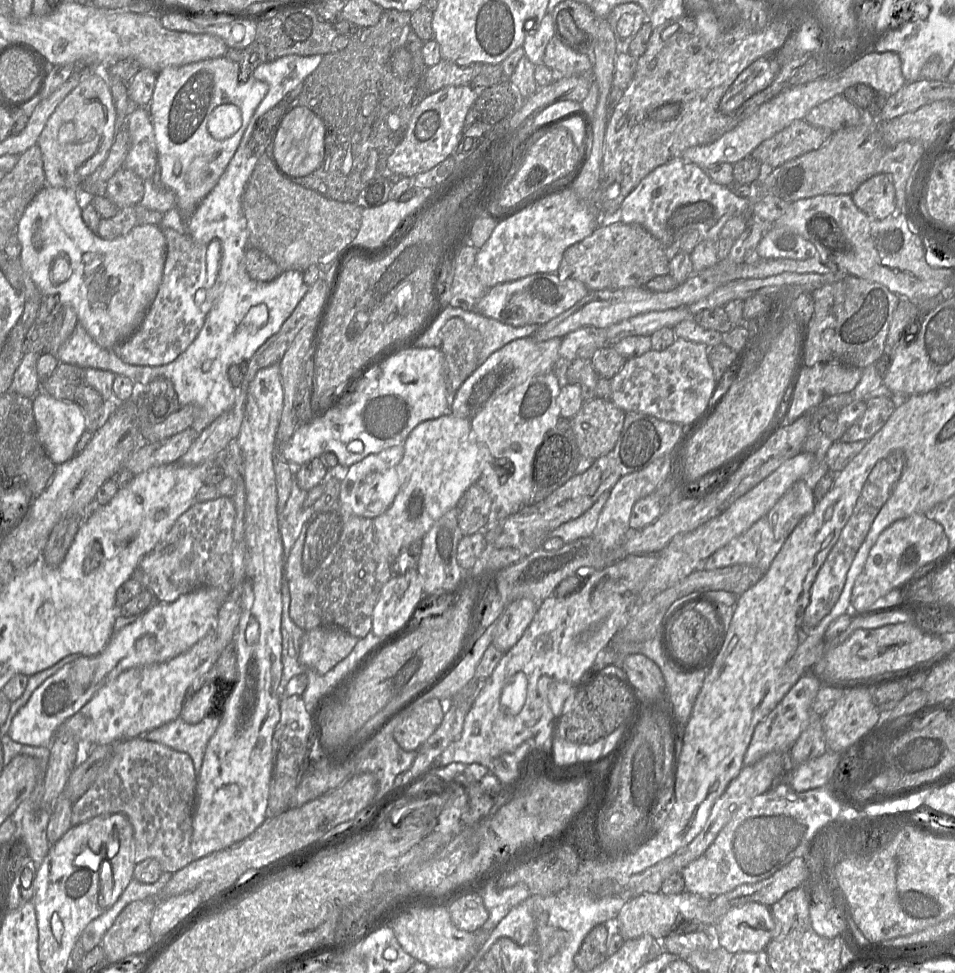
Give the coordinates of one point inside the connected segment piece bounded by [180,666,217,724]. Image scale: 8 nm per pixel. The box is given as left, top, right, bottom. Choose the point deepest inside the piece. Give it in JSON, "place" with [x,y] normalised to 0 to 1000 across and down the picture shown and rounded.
{"place":[206,726]}

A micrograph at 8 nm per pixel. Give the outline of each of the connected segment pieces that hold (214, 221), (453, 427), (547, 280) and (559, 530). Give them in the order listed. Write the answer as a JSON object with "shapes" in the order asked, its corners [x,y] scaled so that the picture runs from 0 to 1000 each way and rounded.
{"shapes":[[[[302,57],[279,63],[267,70],[265,79],[277,84],[281,94],[263,120],[250,151],[228,188],[210,207],[197,229],[187,218],[180,196],[164,189],[161,184],[150,187],[151,201],[147,210],[172,220],[168,232],[180,234],[190,240],[198,239],[214,253],[218,253],[223,246],[231,248],[232,265],[227,285],[227,306],[201,354],[183,371],[174,375],[138,375],[130,372],[118,359],[104,355],[82,332],[74,347],[67,351],[59,363],[64,373],[85,378],[108,379],[121,385],[134,386],[145,398],[151,398],[164,388],[177,390],[182,395],[190,418],[203,417],[203,434],[200,439],[206,444],[212,444],[245,416],[259,386],[263,369],[281,348],[292,341],[324,297],[317,288],[317,280],[313,277],[296,279],[283,290],[267,289],[258,279],[257,259],[262,250],[253,202],[272,162],[266,133],[271,120],[292,107],[304,94],[317,86],[336,65],[337,60],[338,57]]],[[[472,424],[447,432],[429,445],[416,479],[420,502],[409,520],[391,533],[395,563],[408,578],[423,562],[440,557],[462,530],[479,521],[489,502],[502,493],[502,464],[493,449],[493,432]]],[[[561,281],[511,297],[499,311],[498,321],[539,336],[568,334],[600,316],[617,300],[605,288],[588,288],[583,281]]],[[[639,505],[631,506],[613,527],[580,544],[575,548],[574,553],[585,552],[591,558],[598,558],[605,554],[620,551],[626,531],[638,510]]]]}

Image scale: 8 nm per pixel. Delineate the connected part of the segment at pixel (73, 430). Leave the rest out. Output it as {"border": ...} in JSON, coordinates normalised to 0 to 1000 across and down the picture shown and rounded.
{"border":[[[47,402],[35,409],[35,421],[39,437],[40,450],[52,472],[63,478],[79,468],[80,457],[91,441],[89,424],[79,412],[60,410]]]}

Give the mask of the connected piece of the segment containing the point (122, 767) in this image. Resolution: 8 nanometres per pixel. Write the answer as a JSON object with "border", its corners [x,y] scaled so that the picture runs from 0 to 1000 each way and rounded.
{"border":[[[151,756],[125,762],[119,765],[118,777],[111,791],[103,797],[94,810],[77,824],[74,846],[75,849],[82,848],[108,837],[130,837],[139,849],[141,887],[160,882],[168,887],[171,896],[183,897],[203,884],[200,860],[205,806],[206,794],[197,775],[156,762]]]}

